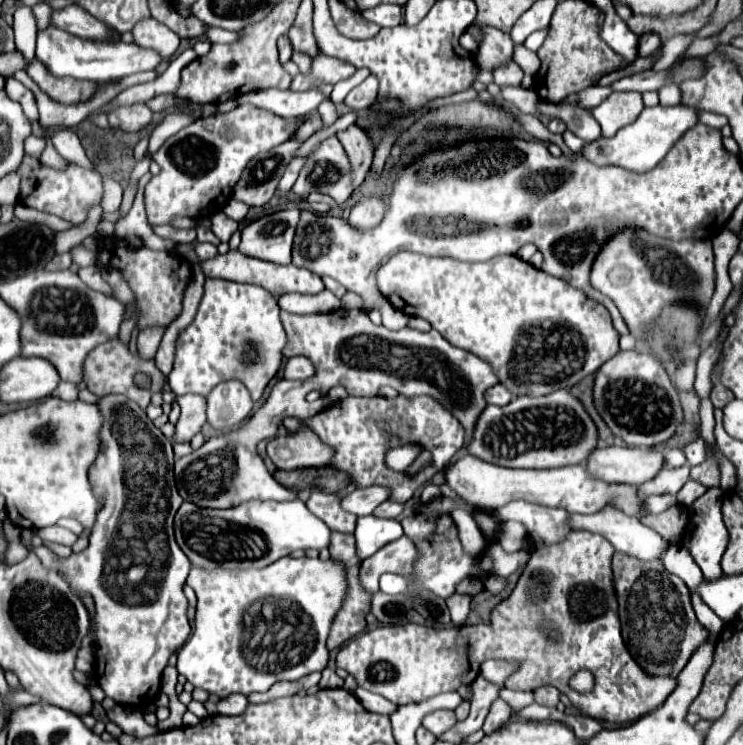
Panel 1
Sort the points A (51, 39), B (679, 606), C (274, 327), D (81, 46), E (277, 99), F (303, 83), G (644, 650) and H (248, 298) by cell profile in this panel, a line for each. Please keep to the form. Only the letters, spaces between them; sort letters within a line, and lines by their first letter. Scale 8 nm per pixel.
A D
B G
C H
E
F

